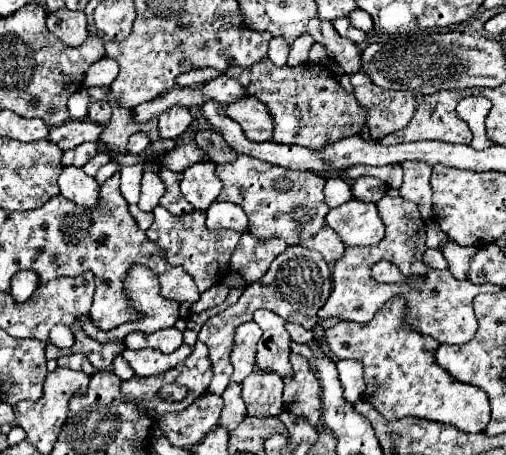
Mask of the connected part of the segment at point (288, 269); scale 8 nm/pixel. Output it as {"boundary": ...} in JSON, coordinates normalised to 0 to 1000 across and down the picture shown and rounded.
{"boundary":[[[567,543],[567,552],[559,552],[551,569],[543,569],[543,578],[536,578],[536,596],[528,596],[520,613],[488,626],[476,657],[464,670],[417,697],[393,727],[393,749],[413,763],[413,785],[421,798],[421,837],[409,859],[441,868],[441,859],[457,842],[453,829],[460,820],[460,807],[453,780],[460,763],[460,732],[472,710],[500,705],[500,688],[508,679],[532,679],[571,710],[591,710],[603,723],[619,723],[630,705],[626,684],[646,662],[650,644],[654,644],[654,591],[638,569],[638,560],[607,543]]]}

